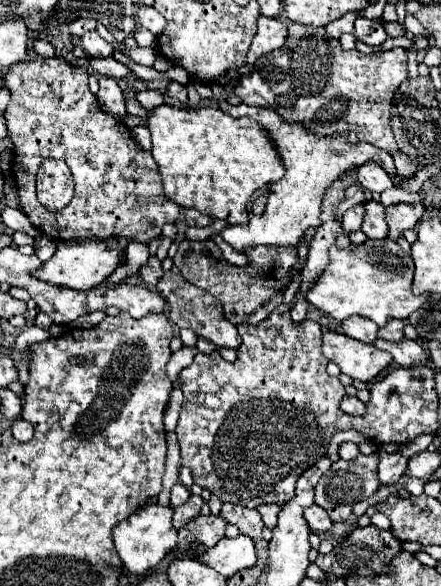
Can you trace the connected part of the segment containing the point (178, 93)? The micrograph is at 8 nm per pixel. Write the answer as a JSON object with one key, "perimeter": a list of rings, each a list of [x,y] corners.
{"perimeter":[[[169,83],[167,85],[167,95],[181,101],[181,103],[187,103],[187,89],[183,85],[179,85],[179,83]]]}

